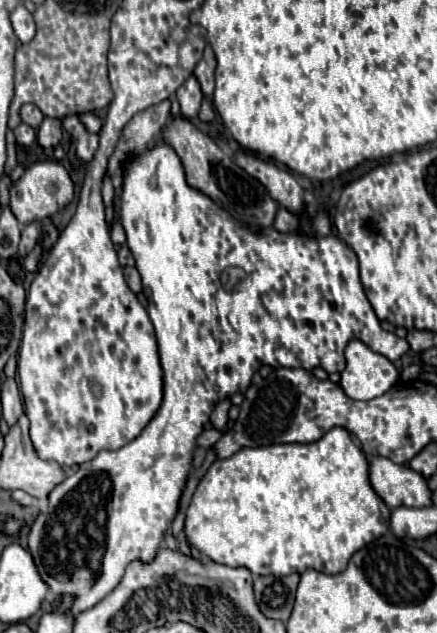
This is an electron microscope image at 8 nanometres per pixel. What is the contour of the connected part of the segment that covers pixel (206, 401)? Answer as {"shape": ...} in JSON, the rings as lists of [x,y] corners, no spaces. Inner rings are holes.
{"shape":[[[155,144],[153,148],[149,148],[147,152],[131,158],[129,162],[125,162],[125,176],[123,176],[123,194],[121,194],[121,224],[125,228],[127,234],[127,246],[133,252],[133,258],[137,260],[137,270],[143,278],[143,292],[149,300],[147,312],[149,312],[149,320],[155,328],[157,334],[157,344],[159,344],[159,354],[161,354],[161,366],[163,366],[163,404],[159,408],[159,412],[153,416],[153,420],[145,426],[145,430],[131,440],[129,444],[125,444],[119,450],[101,450],[93,460],[83,462],[79,466],[79,470],[75,474],[71,474],[69,478],[65,478],[59,486],[55,486],[55,490],[49,494],[49,506],[47,512],[39,514],[37,520],[31,526],[29,532],[29,552],[35,558],[35,564],[39,568],[41,578],[49,584],[55,602],[61,594],[73,594],[75,596],[75,604],[71,608],[71,614],[79,614],[91,606],[95,606],[97,602],[101,602],[123,578],[125,568],[133,562],[133,560],[143,560],[149,562],[155,558],[157,548],[163,540],[163,534],[169,526],[169,522],[175,518],[177,508],[179,508],[179,498],[181,492],[185,488],[185,480],[187,474],[191,470],[191,456],[193,456],[193,448],[195,448],[195,440],[203,430],[203,424],[209,422],[209,412],[215,408],[217,402],[221,402],[223,398],[235,394],[235,392],[245,392],[253,374],[263,366],[269,364],[273,368],[305,368],[305,370],[313,370],[315,366],[321,366],[327,374],[333,372],[341,372],[345,368],[345,356],[343,350],[347,346],[349,340],[361,340],[363,344],[367,344],[371,350],[387,356],[391,362],[395,362],[397,358],[401,358],[405,352],[409,352],[407,340],[395,336],[393,332],[385,332],[379,326],[379,318],[375,316],[365,290],[359,282],[359,264],[357,258],[353,254],[353,250],[343,244],[339,238],[335,236],[325,236],[325,238],[317,238],[313,234],[299,234],[299,232],[291,232],[291,234],[281,234],[275,228],[263,228],[261,234],[253,234],[249,228],[241,226],[231,214],[227,214],[223,208],[219,208],[209,196],[201,194],[199,190],[193,190],[187,182],[185,182],[185,172],[181,166],[179,156],[175,154],[175,150],[171,146],[165,144]],[[179,250],[199,250],[199,254],[179,254]]]}

